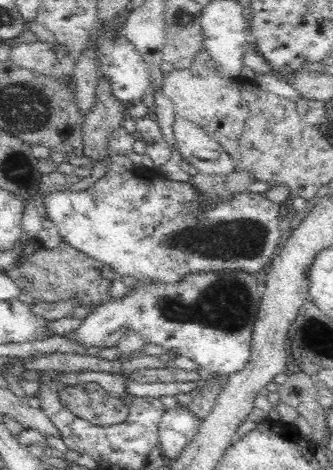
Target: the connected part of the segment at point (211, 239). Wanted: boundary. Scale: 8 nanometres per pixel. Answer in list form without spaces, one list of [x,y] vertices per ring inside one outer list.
[[[111,155],[109,169],[103,177],[99,178],[91,187],[82,191],[70,191],[61,188],[56,190],[52,188],[46,192],[42,201],[45,205],[47,218],[56,224],[58,231],[62,236],[65,245],[70,245],[78,251],[92,256],[96,261],[103,265],[110,265],[117,274],[117,277],[132,277],[136,282],[142,283],[160,283],[174,284],[179,283],[186,275],[200,274],[201,272],[212,272],[220,274],[230,271],[244,271],[248,273],[260,273],[260,269],[264,269],[264,273],[268,264],[274,259],[276,252],[281,247],[284,239],[282,230],[278,229],[278,219],[283,214],[288,215],[290,211],[287,204],[275,203],[268,200],[264,193],[253,193],[249,191],[235,192],[229,198],[220,198],[220,196],[208,196],[200,190],[196,190],[190,182],[178,182],[163,177],[161,173],[150,163],[143,166],[136,166],[128,156]]]

